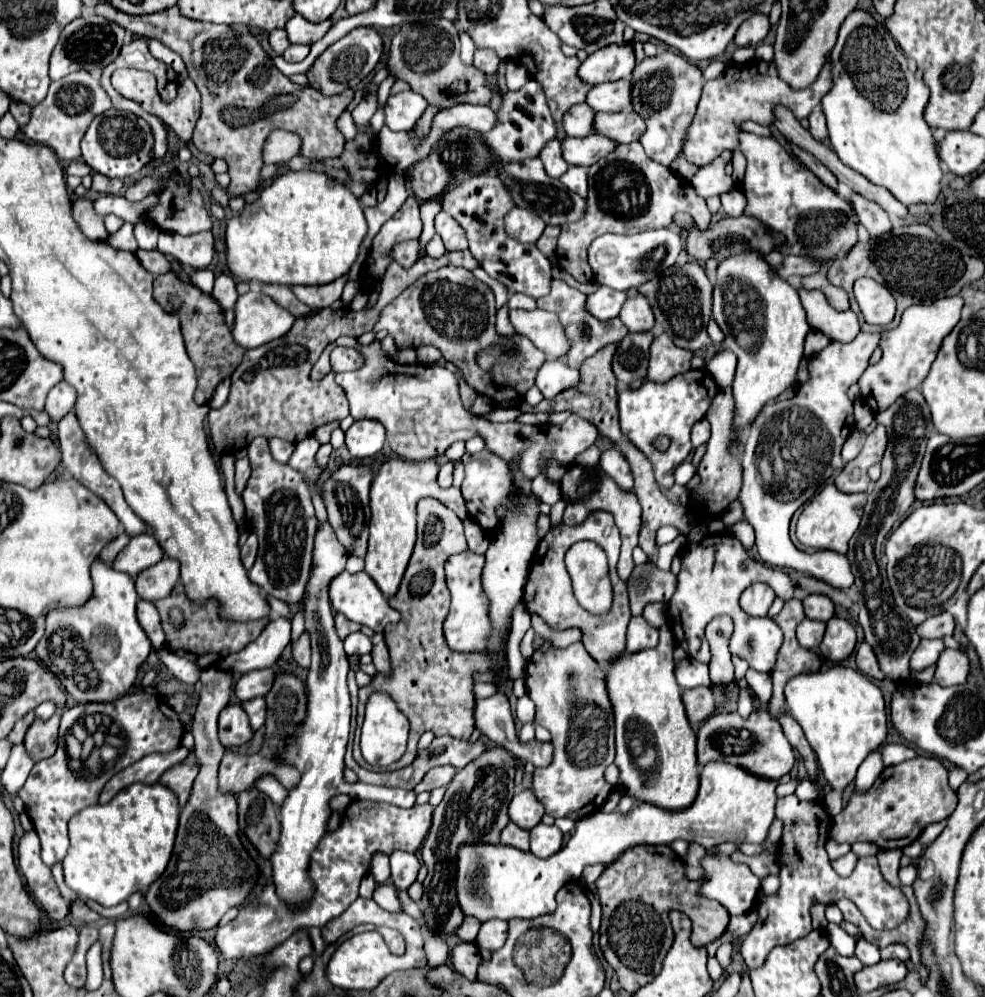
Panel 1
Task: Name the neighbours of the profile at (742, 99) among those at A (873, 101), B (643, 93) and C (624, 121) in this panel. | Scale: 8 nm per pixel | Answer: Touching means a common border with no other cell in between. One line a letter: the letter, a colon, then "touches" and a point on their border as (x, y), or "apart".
A: touches (830, 80)
B: touches (692, 118)
C: apart

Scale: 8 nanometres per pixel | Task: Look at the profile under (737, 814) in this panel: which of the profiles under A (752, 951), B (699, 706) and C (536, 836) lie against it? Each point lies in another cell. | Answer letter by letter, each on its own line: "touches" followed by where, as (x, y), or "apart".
A: touches (774, 807)
B: apart
C: touches (548, 856)

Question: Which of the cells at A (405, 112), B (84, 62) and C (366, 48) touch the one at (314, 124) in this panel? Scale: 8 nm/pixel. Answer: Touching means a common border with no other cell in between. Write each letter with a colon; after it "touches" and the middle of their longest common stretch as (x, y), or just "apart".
A: apart
B: touches (110, 20)
C: touches (332, 94)

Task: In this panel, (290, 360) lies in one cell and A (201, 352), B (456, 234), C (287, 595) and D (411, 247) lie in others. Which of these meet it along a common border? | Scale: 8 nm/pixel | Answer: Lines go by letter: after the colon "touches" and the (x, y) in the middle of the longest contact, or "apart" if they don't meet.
A: touches (238, 364)
B: touches (454, 251)
C: touches (255, 438)
D: touches (404, 266)

